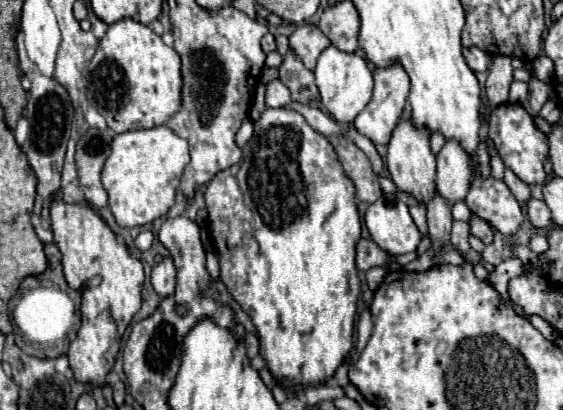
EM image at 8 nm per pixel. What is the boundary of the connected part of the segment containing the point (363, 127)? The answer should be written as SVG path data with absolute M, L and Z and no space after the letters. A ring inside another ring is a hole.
M392 65L386 69L376 69L374 71L374 95L370 103L366 105L366 109L354 119L354 127L358 129L358 133L368 137L374 145L388 145L392 131L402 121L408 91L410 91L410 81L408 81L408 75L402 71L402 67Z

